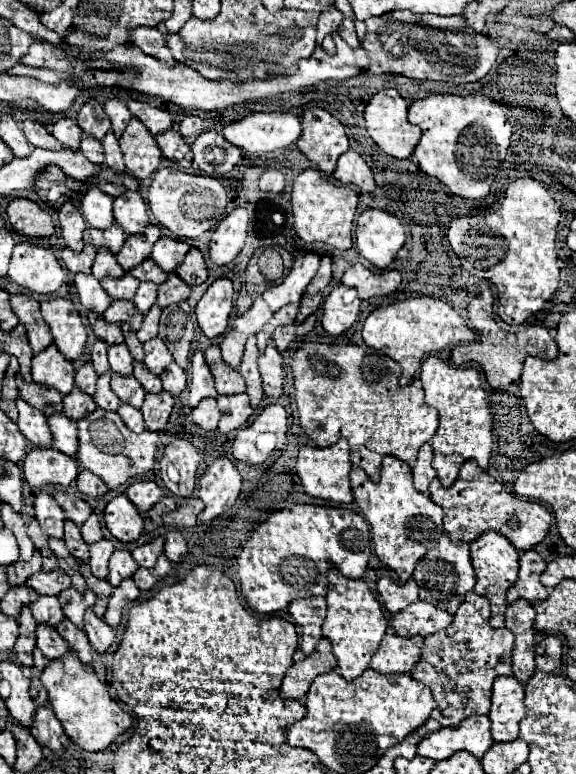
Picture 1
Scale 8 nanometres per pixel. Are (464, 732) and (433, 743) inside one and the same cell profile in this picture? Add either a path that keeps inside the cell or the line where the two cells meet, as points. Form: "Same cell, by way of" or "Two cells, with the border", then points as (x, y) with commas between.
Same cell, by way of (448, 744)

